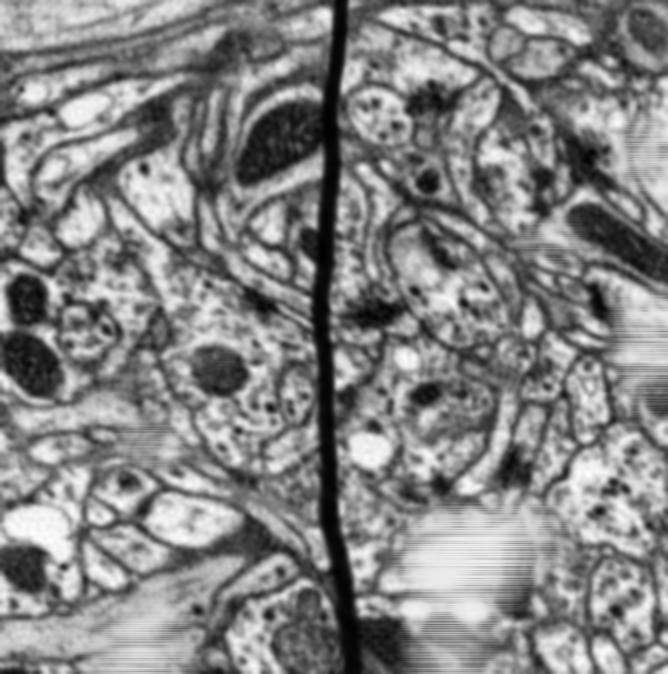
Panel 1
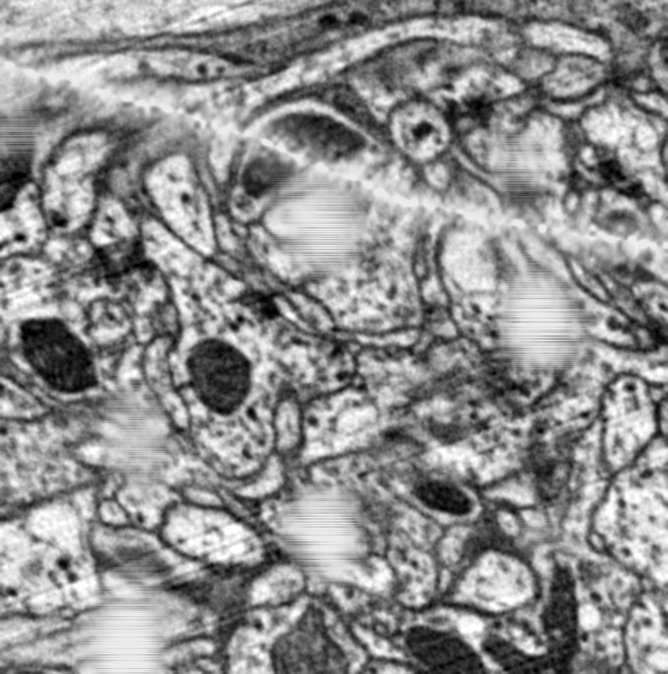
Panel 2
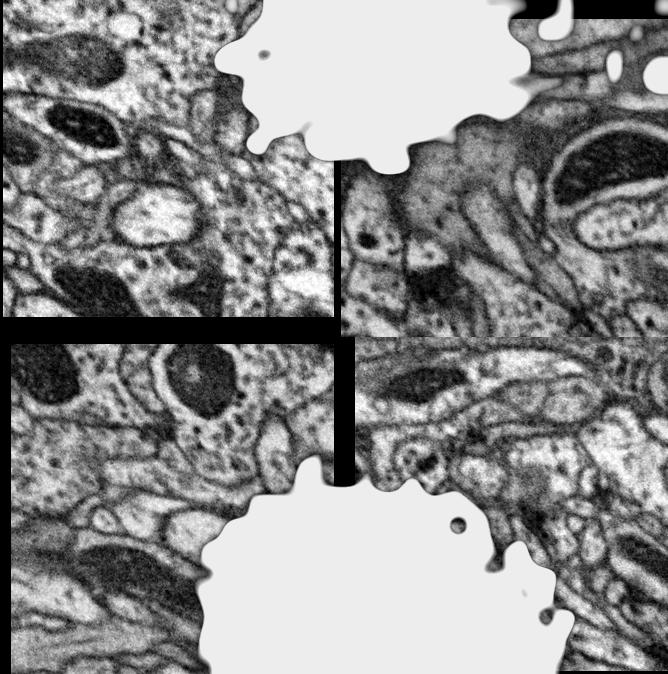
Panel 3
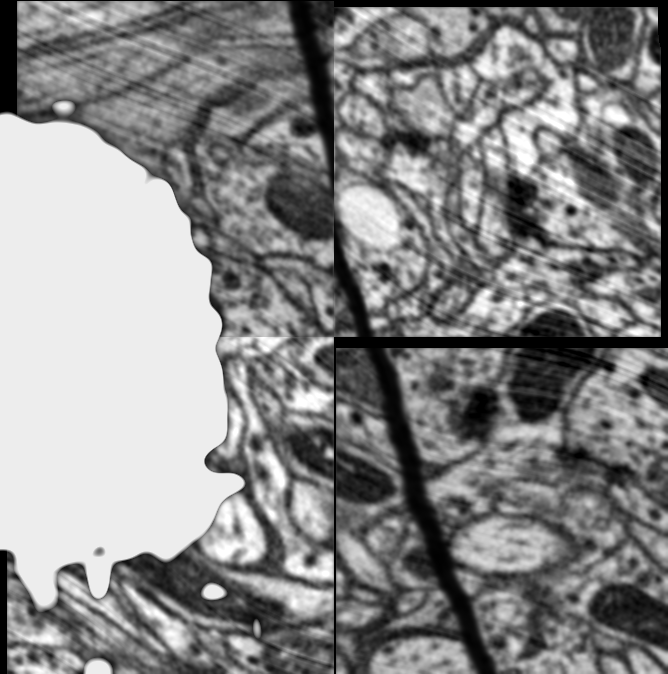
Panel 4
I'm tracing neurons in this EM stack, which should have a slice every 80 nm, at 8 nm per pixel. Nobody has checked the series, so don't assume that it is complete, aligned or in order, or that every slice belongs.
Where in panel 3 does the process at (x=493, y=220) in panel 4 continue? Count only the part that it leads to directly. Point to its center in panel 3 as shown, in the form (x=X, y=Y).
(x=595, y=549)

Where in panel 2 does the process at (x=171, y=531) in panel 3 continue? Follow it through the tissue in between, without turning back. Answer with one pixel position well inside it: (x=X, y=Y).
(x=215, y=536)

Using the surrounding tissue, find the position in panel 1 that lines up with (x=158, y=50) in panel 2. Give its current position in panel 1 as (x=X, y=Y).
(x=164, y=45)

